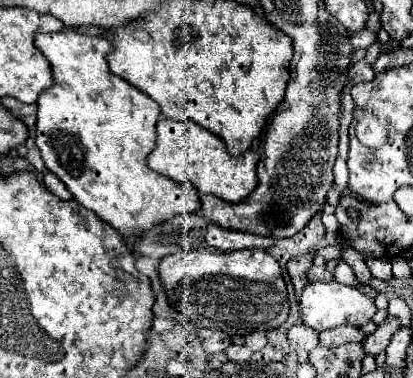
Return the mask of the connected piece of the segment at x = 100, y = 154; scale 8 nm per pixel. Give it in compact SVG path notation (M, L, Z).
M65 26L61 32L37 34L35 46L43 52L53 70L53 86L43 90L37 100L35 144L41 150L47 170L67 186L73 198L127 236L139 234L175 214L197 212L201 202L193 184L177 184L145 164L147 154L155 148L155 124L161 116L161 108L127 80L109 72L105 56L113 50L113 44L103 36L79 34Z

